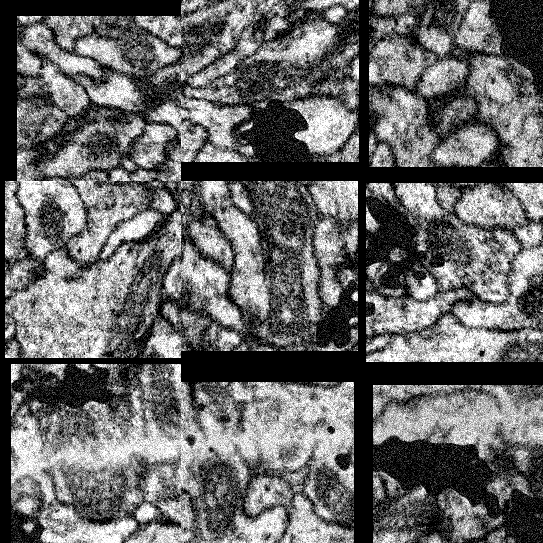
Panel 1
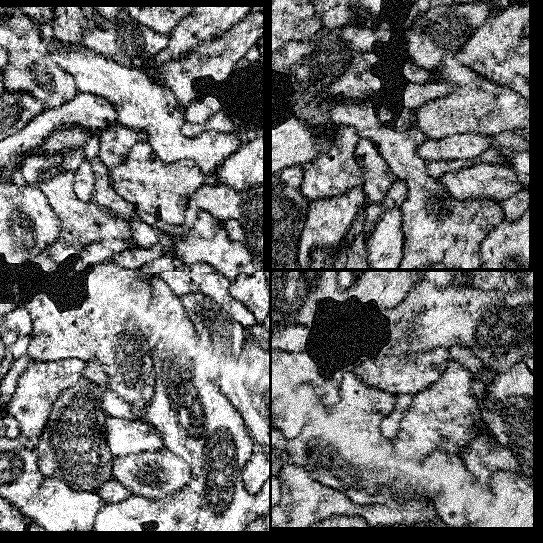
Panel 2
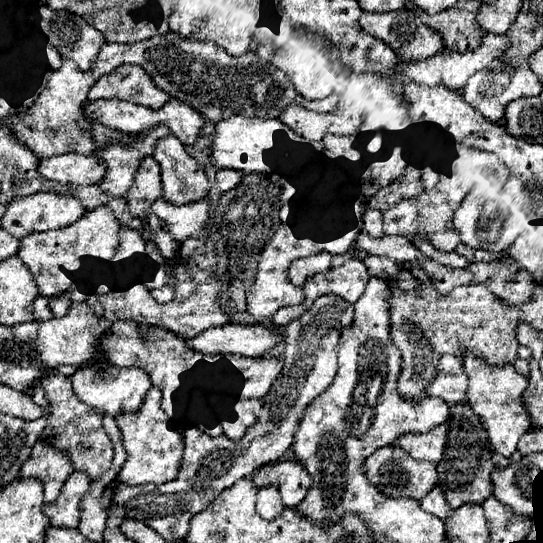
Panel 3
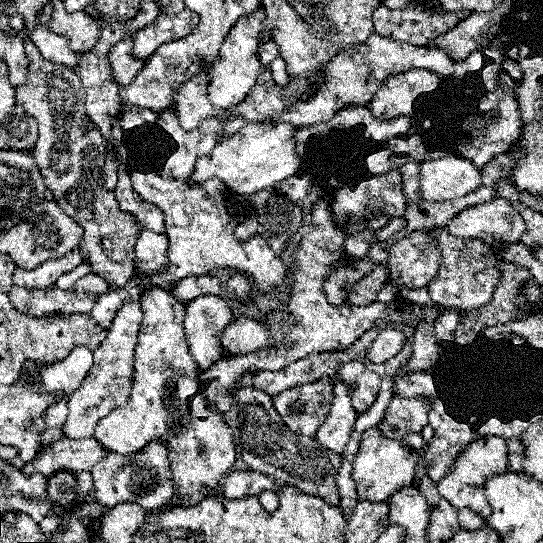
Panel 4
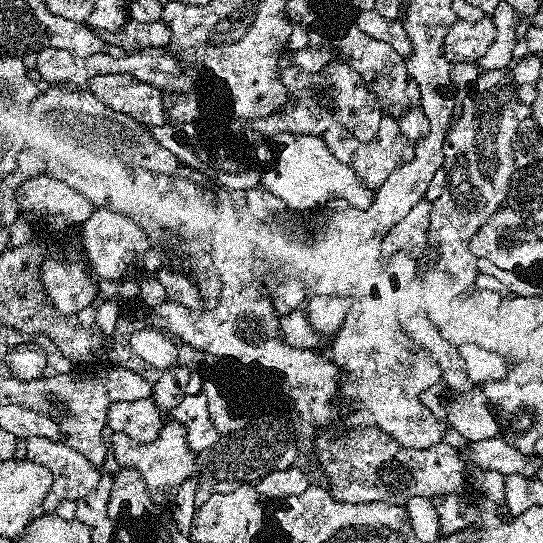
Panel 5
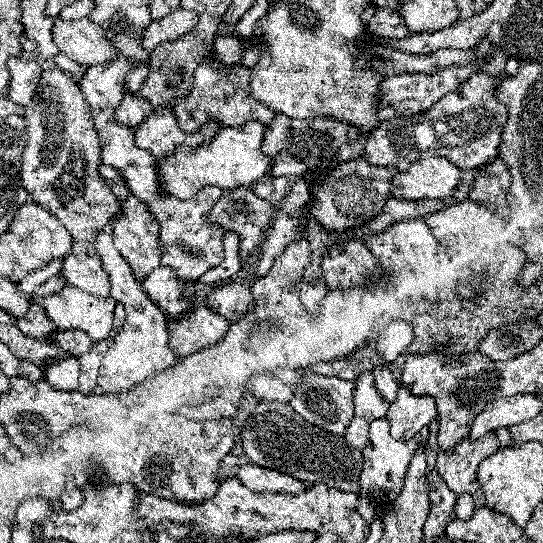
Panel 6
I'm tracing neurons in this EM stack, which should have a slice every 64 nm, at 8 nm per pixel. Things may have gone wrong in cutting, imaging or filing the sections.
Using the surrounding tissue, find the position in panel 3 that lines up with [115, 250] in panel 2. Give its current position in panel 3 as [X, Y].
[402, 236]

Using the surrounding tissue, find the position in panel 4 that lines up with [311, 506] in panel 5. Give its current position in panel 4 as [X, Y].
[220, 508]

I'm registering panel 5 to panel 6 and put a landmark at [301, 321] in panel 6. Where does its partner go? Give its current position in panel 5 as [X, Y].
[229, 313]

